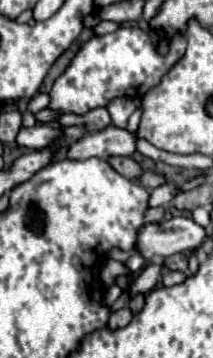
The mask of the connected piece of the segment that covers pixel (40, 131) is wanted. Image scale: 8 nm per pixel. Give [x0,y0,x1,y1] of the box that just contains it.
[16,124,62,150]

